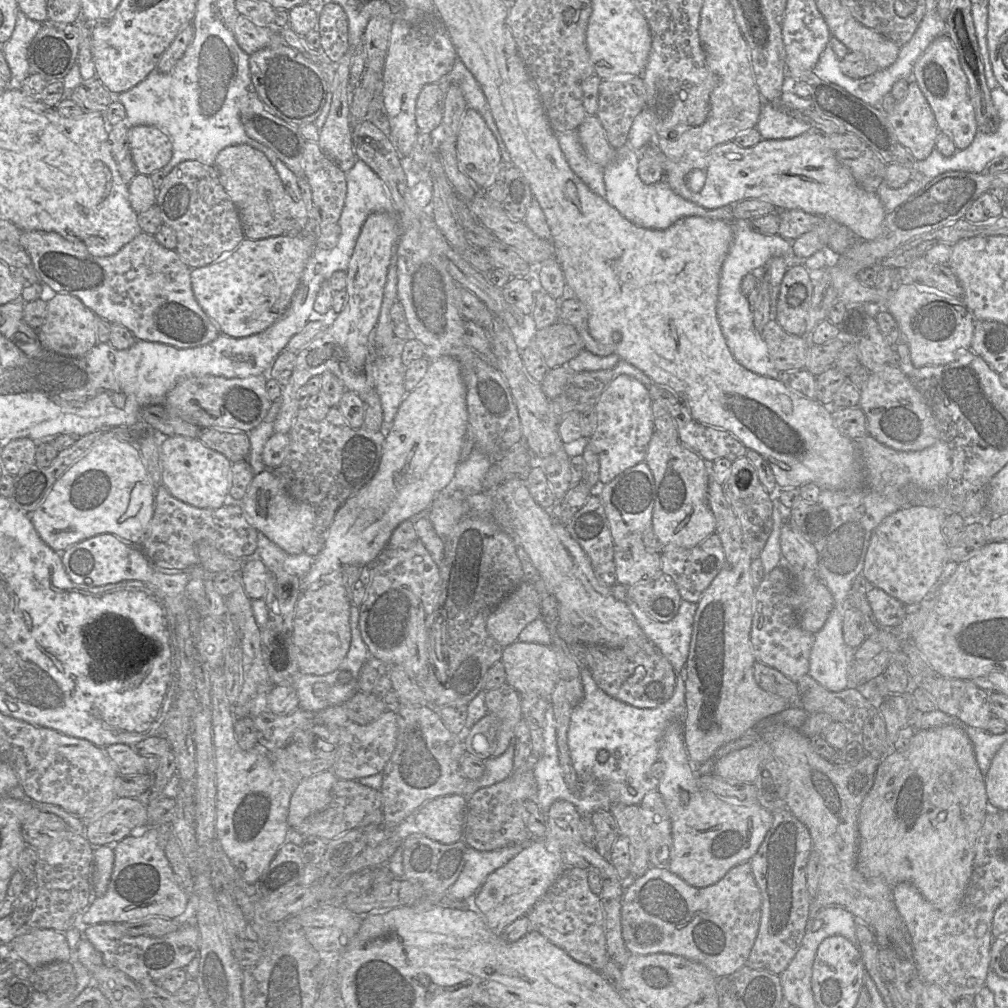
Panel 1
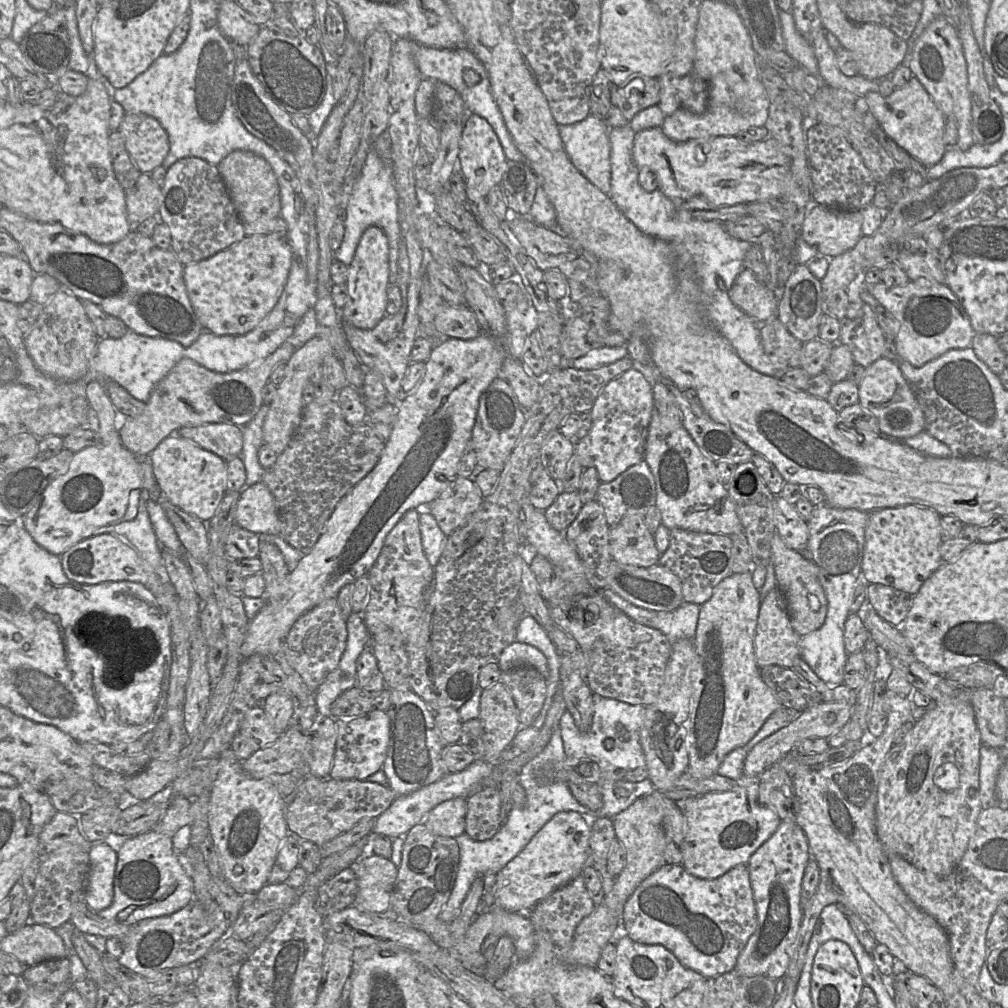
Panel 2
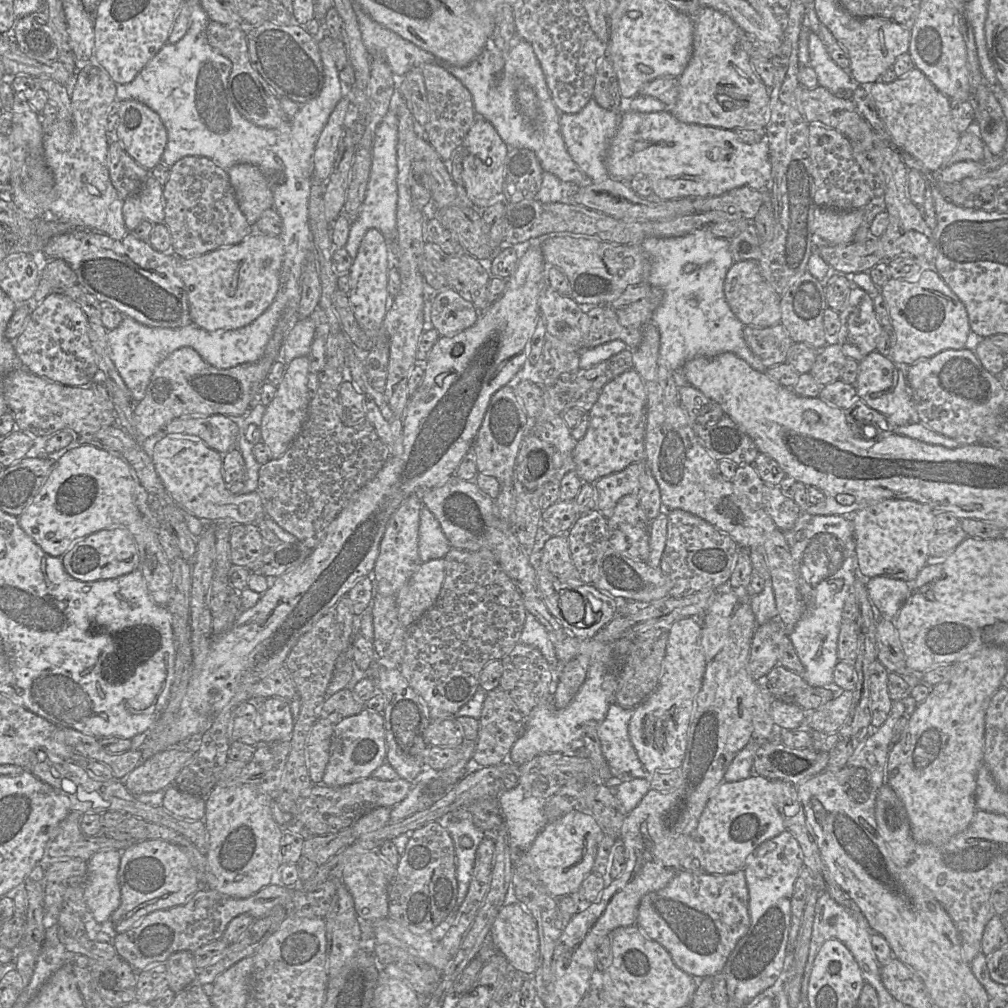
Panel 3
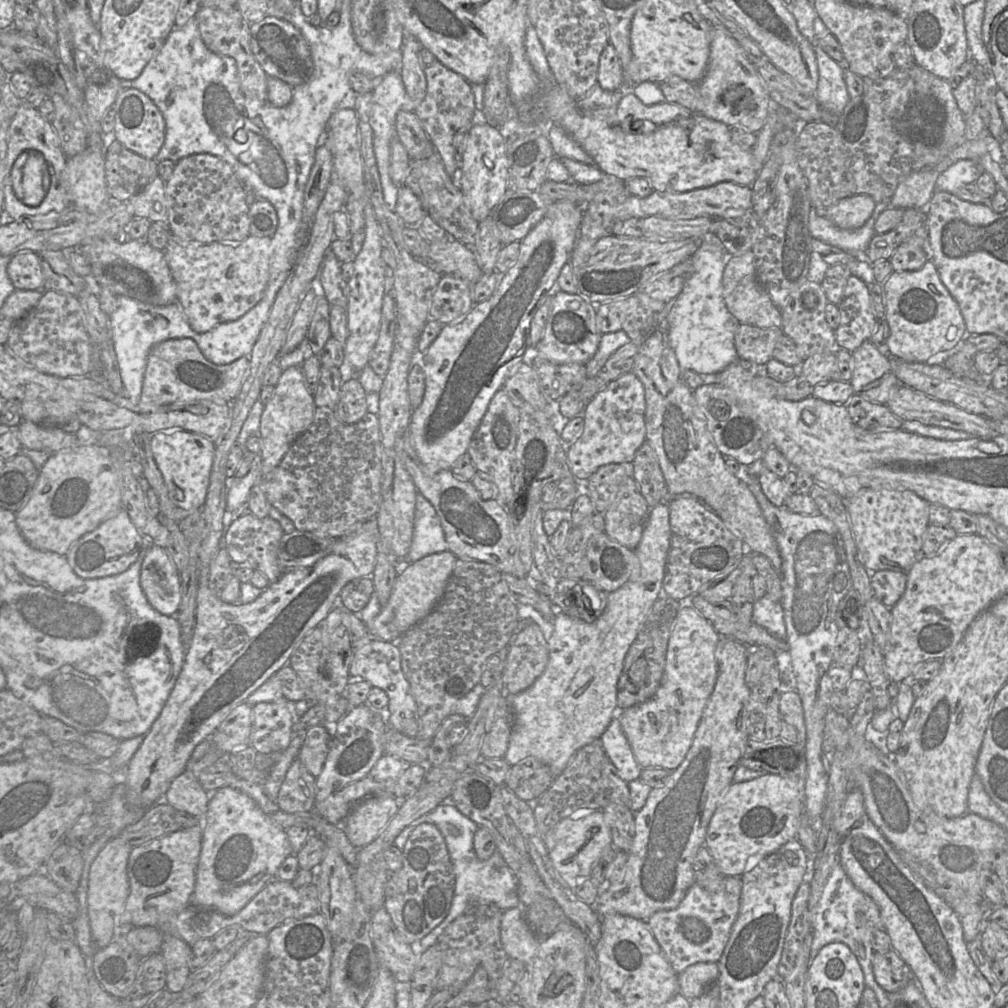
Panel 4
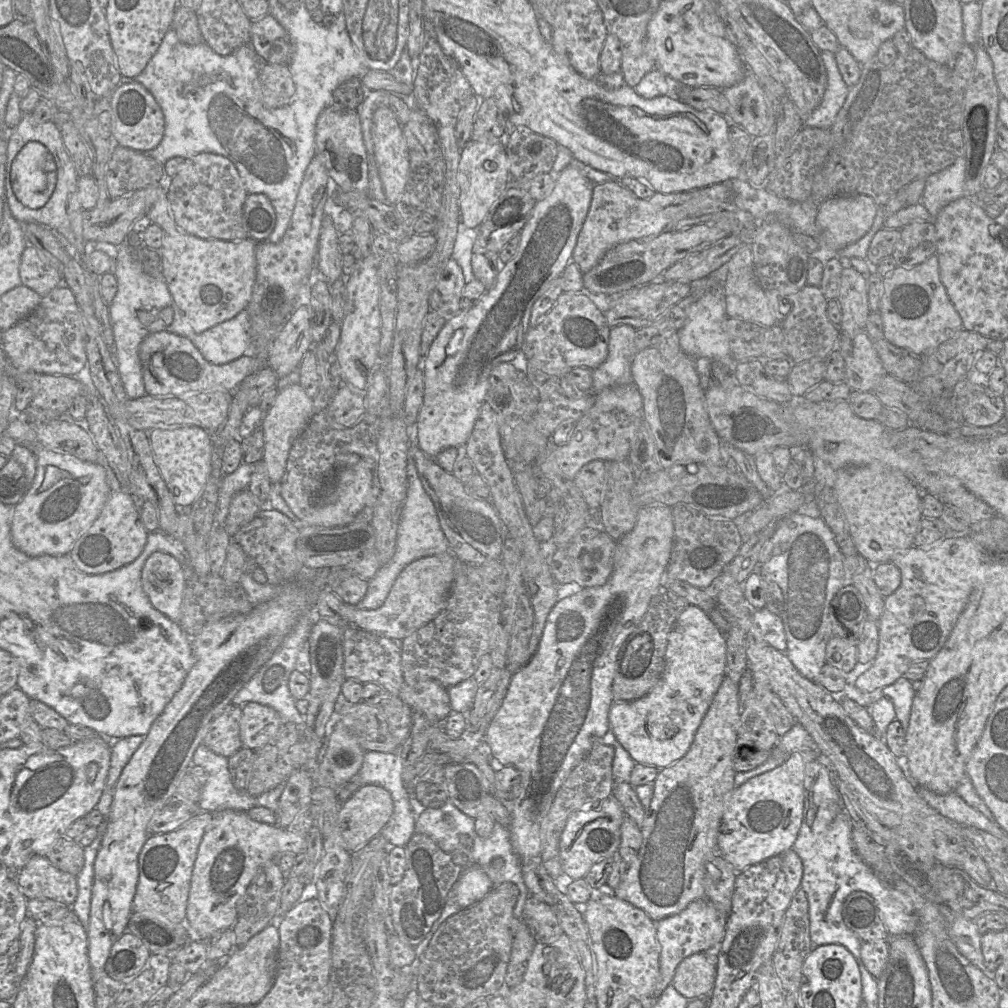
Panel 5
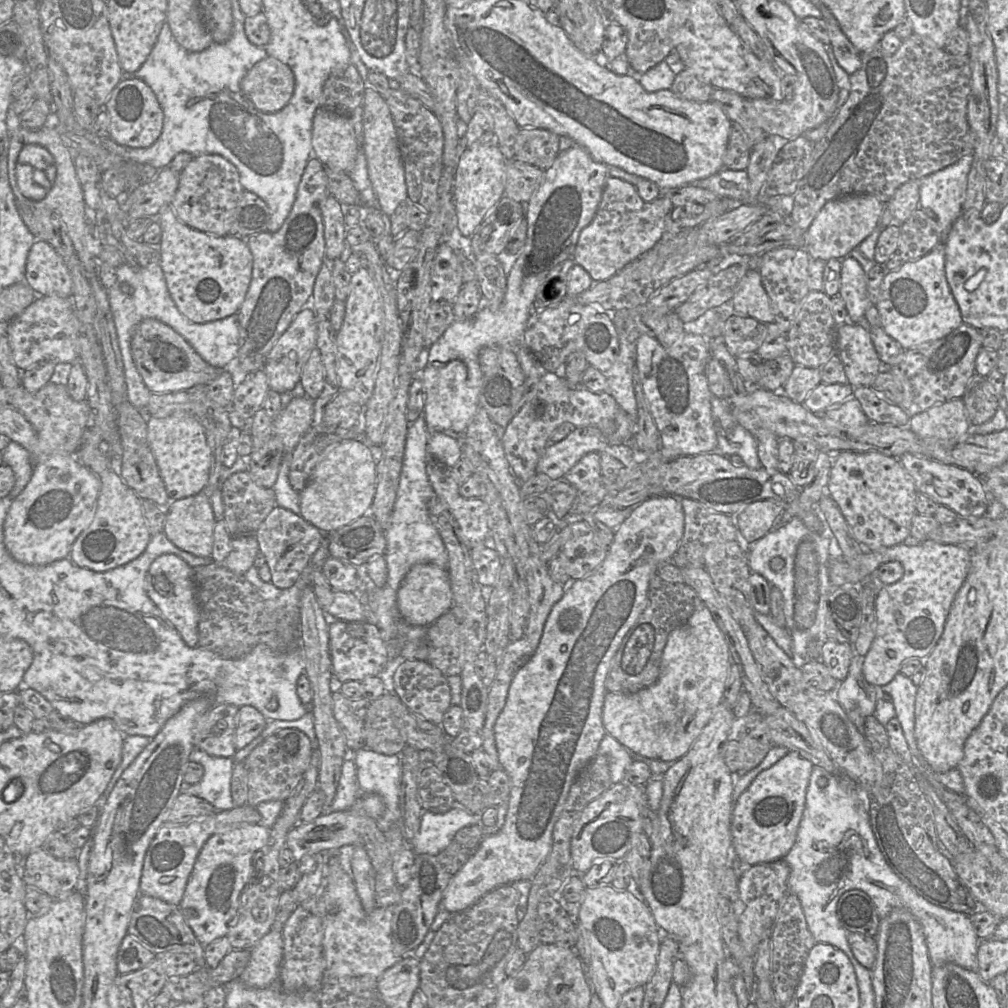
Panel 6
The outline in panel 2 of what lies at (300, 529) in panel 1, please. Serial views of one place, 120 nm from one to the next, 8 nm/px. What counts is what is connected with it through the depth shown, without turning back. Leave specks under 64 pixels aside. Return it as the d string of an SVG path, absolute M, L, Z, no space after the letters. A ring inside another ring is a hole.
M260 481L243 488L237 505L235 523L256 534L280 535L281 523L275 499L264 482Z

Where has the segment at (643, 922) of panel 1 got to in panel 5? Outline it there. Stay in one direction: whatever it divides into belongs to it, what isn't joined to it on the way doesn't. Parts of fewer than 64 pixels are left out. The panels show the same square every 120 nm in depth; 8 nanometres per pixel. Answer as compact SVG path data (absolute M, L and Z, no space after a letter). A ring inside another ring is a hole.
M704 897L693 901L680 913L655 922L657 939L660 944L660 973L650 997L658 999L672 984L676 969L685 958L718 948L725 935L727 918L728 914L722 913Z

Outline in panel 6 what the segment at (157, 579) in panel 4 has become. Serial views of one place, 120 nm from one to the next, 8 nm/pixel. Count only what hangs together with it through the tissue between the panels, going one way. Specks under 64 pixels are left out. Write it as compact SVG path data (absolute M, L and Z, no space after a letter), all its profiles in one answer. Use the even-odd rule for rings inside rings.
M163 554L150 565L146 575L146 591L149 598L173 624L188 647L198 646L199 604L193 569L174 554Z

